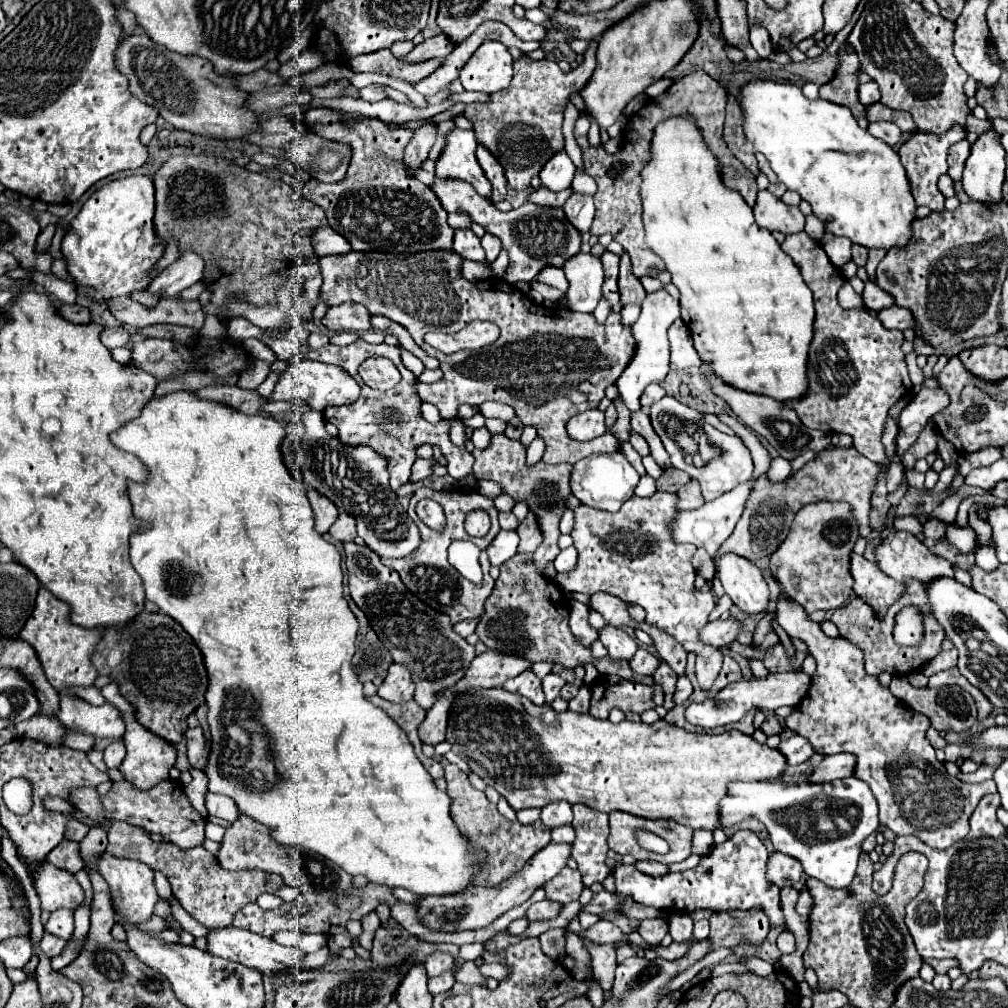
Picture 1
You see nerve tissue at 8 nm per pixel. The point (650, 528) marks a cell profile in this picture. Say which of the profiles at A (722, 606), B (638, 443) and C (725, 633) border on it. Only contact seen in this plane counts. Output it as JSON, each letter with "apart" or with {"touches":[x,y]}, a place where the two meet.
{"A":{"touches":[710,612]},"B":"apart","C":{"touches":[708,642]}}

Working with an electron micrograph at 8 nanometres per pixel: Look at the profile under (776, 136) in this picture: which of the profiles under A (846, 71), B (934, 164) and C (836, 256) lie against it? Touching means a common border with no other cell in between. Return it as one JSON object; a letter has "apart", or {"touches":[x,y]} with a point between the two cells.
{"A":{"touches":[845,106]},"B":{"touches":[907,179]},"C":{"touches":[840,235]}}

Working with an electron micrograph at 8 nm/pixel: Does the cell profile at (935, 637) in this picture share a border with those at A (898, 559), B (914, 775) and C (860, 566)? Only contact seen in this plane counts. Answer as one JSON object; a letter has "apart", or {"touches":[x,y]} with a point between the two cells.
{"A":{"touches":[914,579]},"B":{"touches":[863,654]},"C":{"touches":[874,606]}}

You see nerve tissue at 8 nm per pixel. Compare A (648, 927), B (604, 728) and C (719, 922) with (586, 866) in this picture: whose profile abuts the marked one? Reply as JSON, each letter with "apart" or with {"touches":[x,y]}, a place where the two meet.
{"A":"apart","B":{"touches":[590,806]},"C":"apart"}

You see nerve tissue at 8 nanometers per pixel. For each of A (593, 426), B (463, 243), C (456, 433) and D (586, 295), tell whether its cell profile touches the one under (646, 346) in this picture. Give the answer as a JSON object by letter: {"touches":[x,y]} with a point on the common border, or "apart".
{"A":"apart","B":"apart","C":"apart","D":"apart"}

